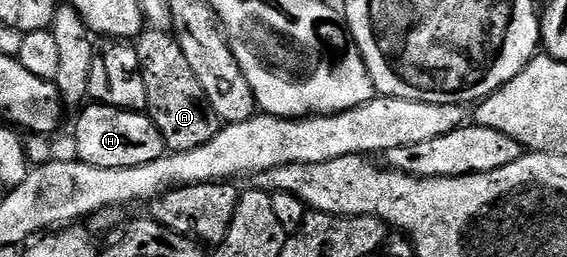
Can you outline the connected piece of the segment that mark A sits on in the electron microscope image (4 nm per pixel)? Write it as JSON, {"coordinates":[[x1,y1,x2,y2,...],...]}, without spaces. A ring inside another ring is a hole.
{"coordinates":[[148,27,135,38,134,44,146,83,146,112,158,127,165,146,172,153,185,153,210,143,210,139,220,132,222,122,214,115,214,107,210,107,210,99,206,99,206,91,202,91,198,75,194,75,190,63,186,63,186,55,182,55,182,47,175,36]]}

